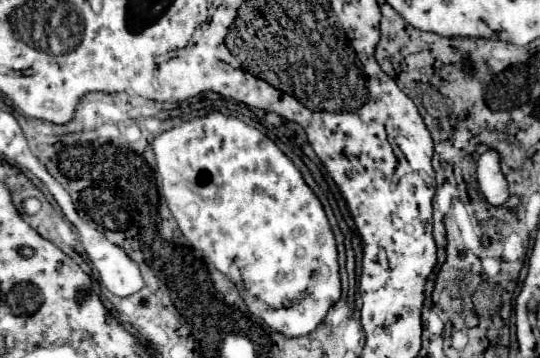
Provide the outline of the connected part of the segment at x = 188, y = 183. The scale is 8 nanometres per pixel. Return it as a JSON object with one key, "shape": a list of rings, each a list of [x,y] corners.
{"shape":[[[211,112],[201,118],[187,120],[187,122],[181,122],[179,126],[173,126],[171,130],[155,136],[151,142],[151,148],[153,148],[155,160],[157,160],[157,170],[163,178],[163,196],[167,200],[167,206],[169,206],[179,230],[191,242],[191,246],[195,246],[195,250],[205,252],[205,256],[213,262],[213,266],[219,272],[223,272],[231,282],[235,282],[235,286],[241,292],[241,298],[247,302],[247,308],[251,310],[251,314],[265,320],[269,328],[273,328],[275,332],[279,332],[287,338],[299,338],[299,336],[311,334],[323,322],[329,308],[341,298],[341,278],[339,278],[339,262],[337,262],[339,254],[337,254],[337,242],[335,242],[331,224],[327,220],[327,214],[323,210],[323,204],[319,202],[315,192],[305,184],[299,168],[291,162],[291,158],[287,158],[279,150],[279,146],[273,140],[269,140],[263,132],[259,132],[257,128],[247,126],[239,118],[223,114],[223,112]]]}

